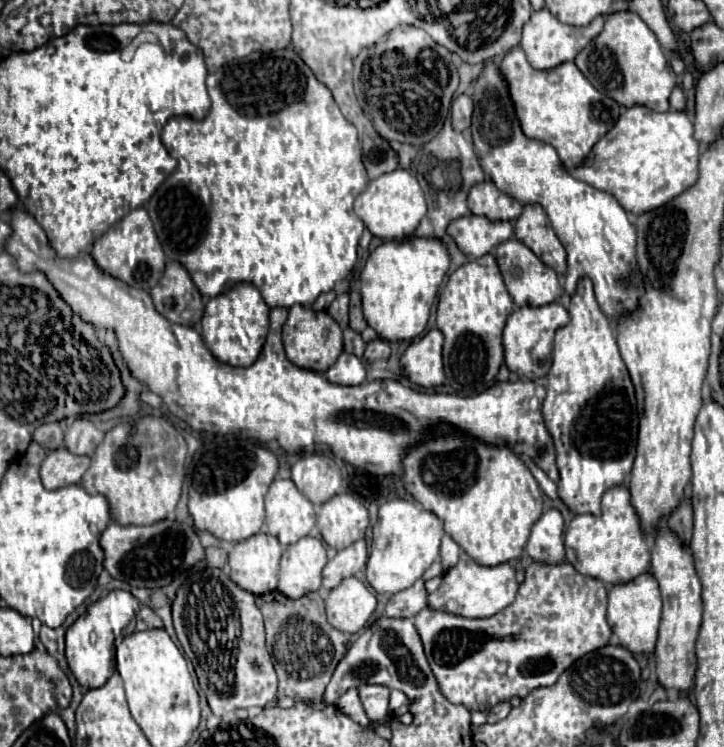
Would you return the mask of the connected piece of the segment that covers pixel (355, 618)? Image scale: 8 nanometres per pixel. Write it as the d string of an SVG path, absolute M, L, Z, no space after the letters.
M347 577L331 589L325 601L327 621L339 631L357 633L373 615L375 603L375 593L371 593L357 577Z

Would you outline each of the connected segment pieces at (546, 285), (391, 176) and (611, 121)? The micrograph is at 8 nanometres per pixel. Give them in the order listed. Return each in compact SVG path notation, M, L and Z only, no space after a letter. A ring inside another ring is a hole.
M511 237L503 243L499 243L495 247L495 257L497 257L497 263L499 263L499 269L503 273L503 281L507 285L507 291L509 295L513 297L515 305L523 307L523 305L533 305L533 307L539 307L539 305L547 305L551 301L557 301L561 297L561 285L559 285L559 279L557 279L557 273L555 269L547 267L527 245L523 245L519 239Z
M395 169L393 173L385 173L381 177L369 181L367 191L355 199L353 211L355 211L355 215L361 217L365 227L375 237L403 239L403 237L409 237L417 229L419 221L427 213L427 205L425 205L423 189L419 187L417 179L411 173L407 173L405 169Z
M515 47L507 57L503 57L499 67L509 83L509 95L515 103L523 133L529 139L553 145L567 169L579 167L587 159L591 147L615 125L621 115L621 105L599 93L571 61L547 71L537 71L529 65L523 49Z

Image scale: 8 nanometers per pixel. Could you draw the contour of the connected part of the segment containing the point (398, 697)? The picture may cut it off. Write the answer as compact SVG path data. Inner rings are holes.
M391 691L391 701L389 701L389 709L391 709L391 715L403 715L409 711L409 705L411 701L407 699L407 695L403 691Z

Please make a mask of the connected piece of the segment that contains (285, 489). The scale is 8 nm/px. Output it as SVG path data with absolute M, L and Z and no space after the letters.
M275 479L265 495L265 511L267 511L267 529L271 535L275 535L279 539L281 549L285 551L291 543L299 541L301 537L315 537L321 541L321 545L325 547L327 553L327 561L334 557L334 553L330 552L333 548L327 548L320 535L319 527L316 529L315 525L315 509L311 505L311 501L307 501L307 497L303 497L299 493L299 489L295 489L295 483L291 479Z

